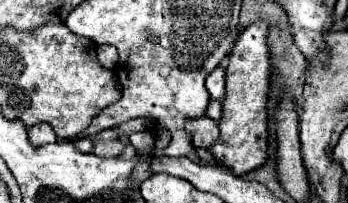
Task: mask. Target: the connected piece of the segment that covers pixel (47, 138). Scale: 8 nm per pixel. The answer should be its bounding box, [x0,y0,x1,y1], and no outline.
[28,123,56,147]

